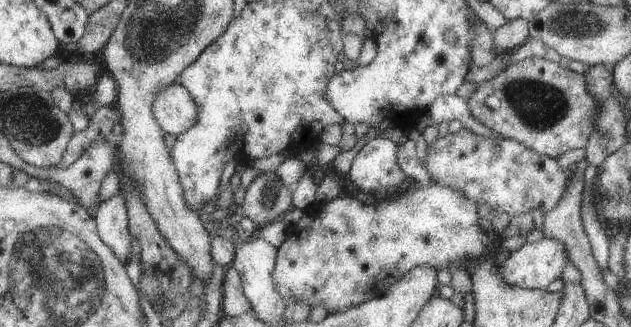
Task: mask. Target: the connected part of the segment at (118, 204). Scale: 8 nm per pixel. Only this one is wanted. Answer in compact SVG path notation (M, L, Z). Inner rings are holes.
M120 191L99 203L94 220L99 238L123 259L125 266L130 259L133 236L129 230L126 201Z

